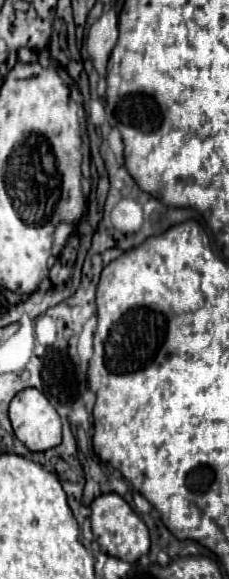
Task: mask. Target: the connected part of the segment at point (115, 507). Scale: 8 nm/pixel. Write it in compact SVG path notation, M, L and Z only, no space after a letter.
M115 492L101 494L91 502L91 530L95 542L109 556L121 558L125 562L137 562L139 556L149 552L149 530L145 522L133 512L133 508Z

